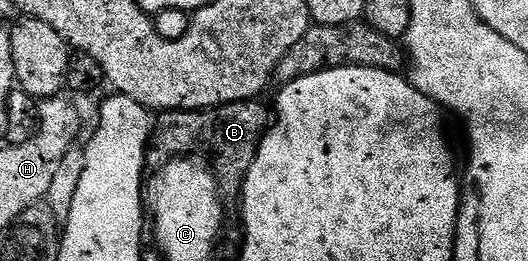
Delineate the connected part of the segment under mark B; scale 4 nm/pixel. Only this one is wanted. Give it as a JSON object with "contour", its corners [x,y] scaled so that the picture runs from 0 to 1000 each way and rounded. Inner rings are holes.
{"contour":[[[492,379],[455,383],[375,429],[303,433],[294,460],[288,563],[297,563],[299,590],[313,598],[309,605],[366,602],[386,621],[400,648],[403,686],[428,739],[455,739],[475,651],[475,621],[487,602],[494,525],[513,475],[511,418],[508,429],[494,395]]]}

